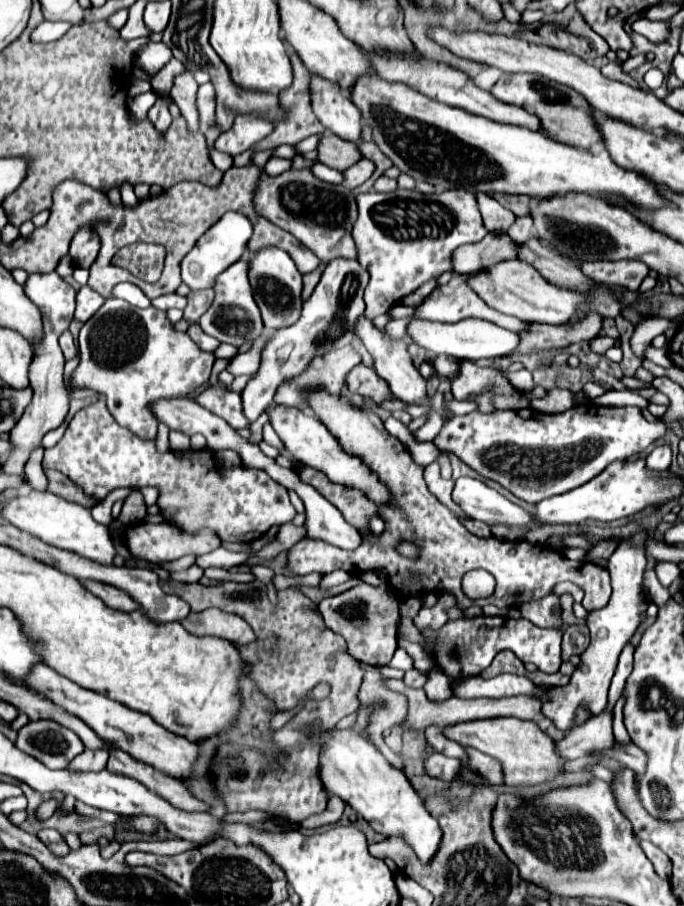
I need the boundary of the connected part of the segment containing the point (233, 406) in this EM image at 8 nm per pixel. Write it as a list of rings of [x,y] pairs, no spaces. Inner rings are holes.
[[[222,386],[206,388],[196,396],[196,402],[200,406],[206,406],[212,414],[218,414],[222,420],[226,420],[230,426],[238,428],[248,428],[248,420],[242,414],[242,402],[240,394]]]

